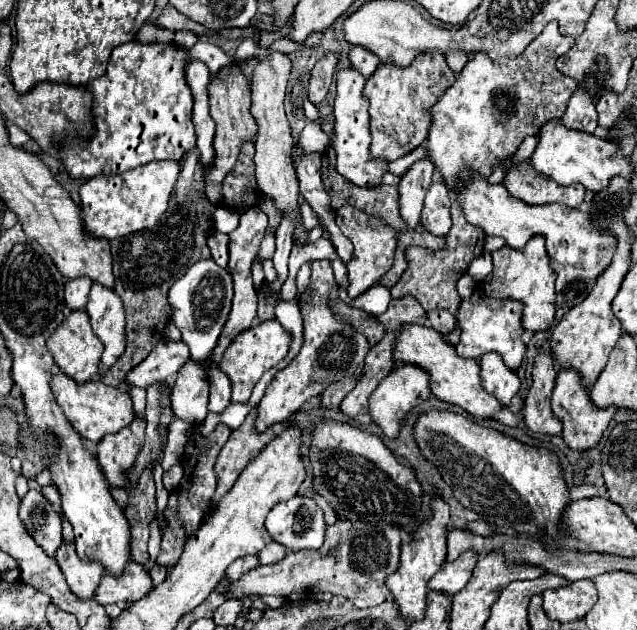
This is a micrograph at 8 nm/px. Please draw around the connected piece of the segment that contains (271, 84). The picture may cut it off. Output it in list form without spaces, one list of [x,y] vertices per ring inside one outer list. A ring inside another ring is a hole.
[[[271,53],[265,61],[259,61],[251,79],[251,113],[257,121],[257,137],[255,137],[255,179],[257,189],[273,199],[275,209],[281,215],[295,213],[299,209],[299,187],[295,179],[295,169],[291,165],[291,151],[293,151],[293,137],[289,129],[289,121],[285,115],[285,93],[287,93],[287,81],[291,75],[291,61],[285,53]]]

